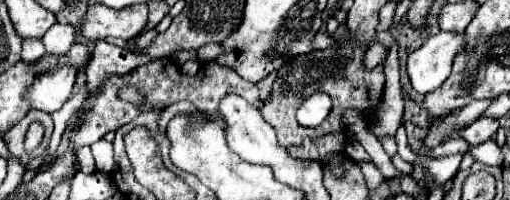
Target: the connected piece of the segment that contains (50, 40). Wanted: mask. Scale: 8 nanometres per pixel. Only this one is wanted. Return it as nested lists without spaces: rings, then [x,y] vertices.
[[[53,24],[43,38],[47,54],[67,52],[71,48],[71,44],[75,42],[75,34],[77,34],[75,26],[71,26],[71,24]]]

